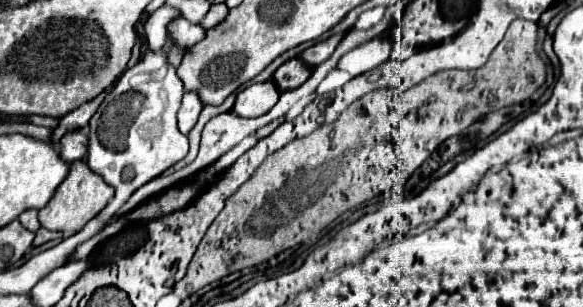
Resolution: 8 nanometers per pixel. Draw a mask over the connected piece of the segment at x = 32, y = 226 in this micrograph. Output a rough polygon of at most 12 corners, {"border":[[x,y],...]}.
{"border":[[28,209],[20,213],[18,221],[28,231],[38,231],[38,211]]}

